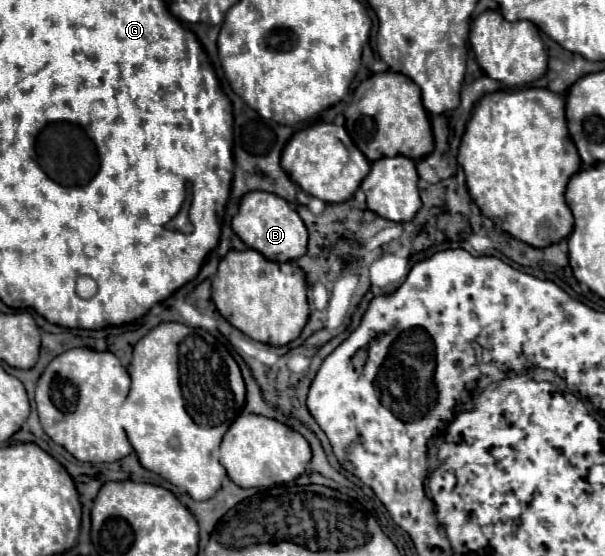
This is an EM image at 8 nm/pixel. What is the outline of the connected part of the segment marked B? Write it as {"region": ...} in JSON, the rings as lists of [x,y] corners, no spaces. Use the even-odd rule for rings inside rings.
{"region":[[[247,192],[241,198],[239,212],[231,222],[237,236],[253,250],[261,252],[267,260],[289,262],[297,260],[307,252],[307,228],[297,210],[277,194],[269,192]]]}

